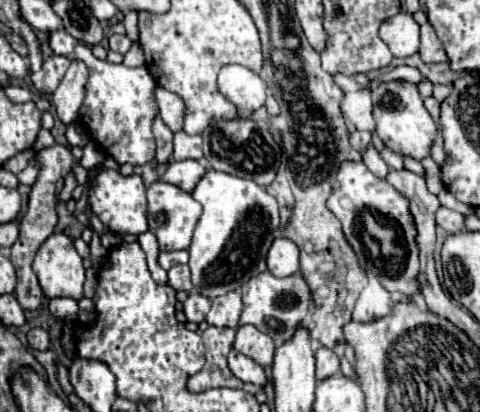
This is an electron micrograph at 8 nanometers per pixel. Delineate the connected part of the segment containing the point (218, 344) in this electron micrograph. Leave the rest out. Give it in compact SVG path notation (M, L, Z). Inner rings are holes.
M207 327L201 337L205 343L207 363L197 375L189 379L187 387L197 393L213 387L243 389L243 381L239 381L227 367L227 353L235 341L235 329Z

